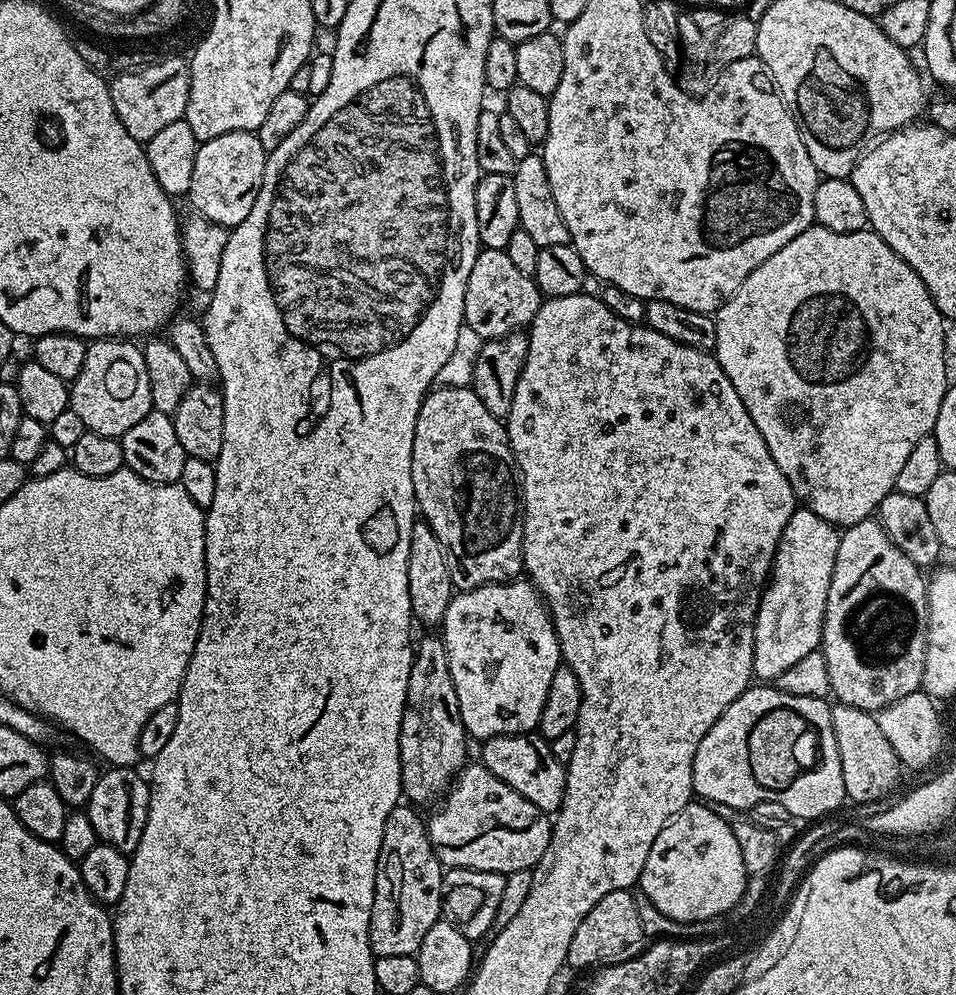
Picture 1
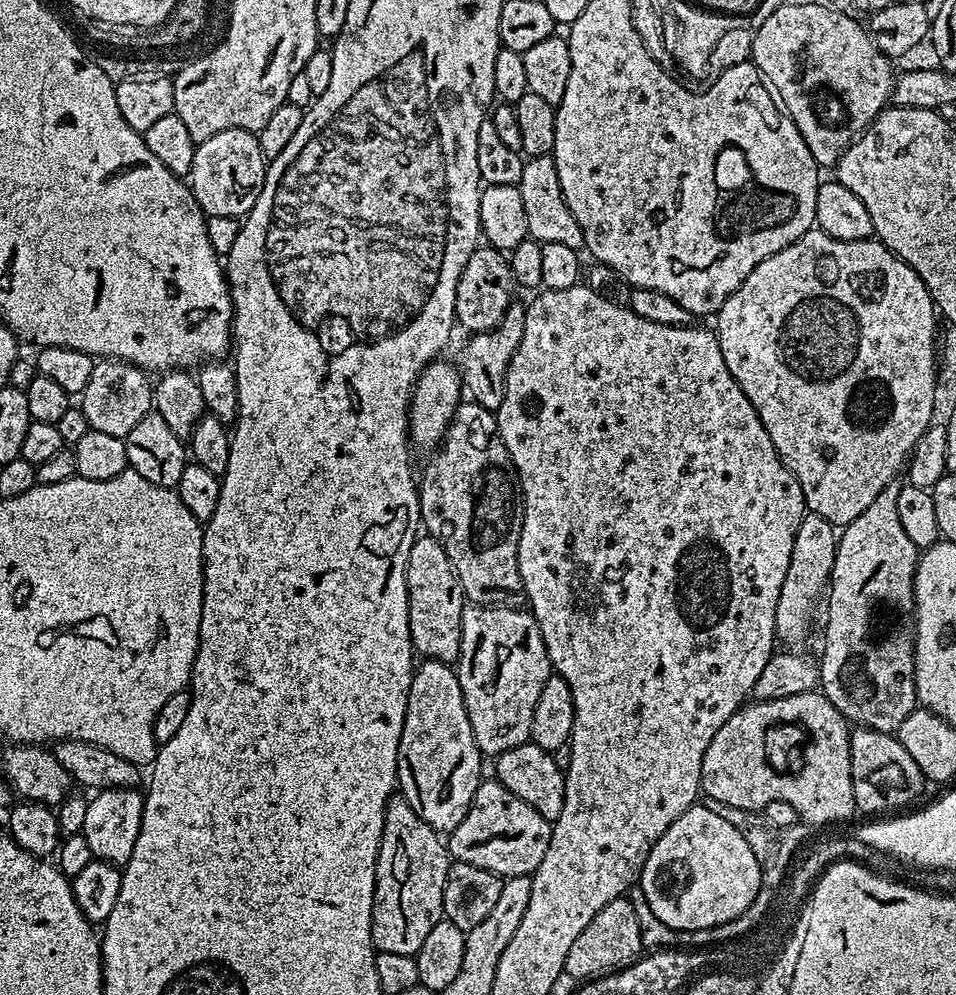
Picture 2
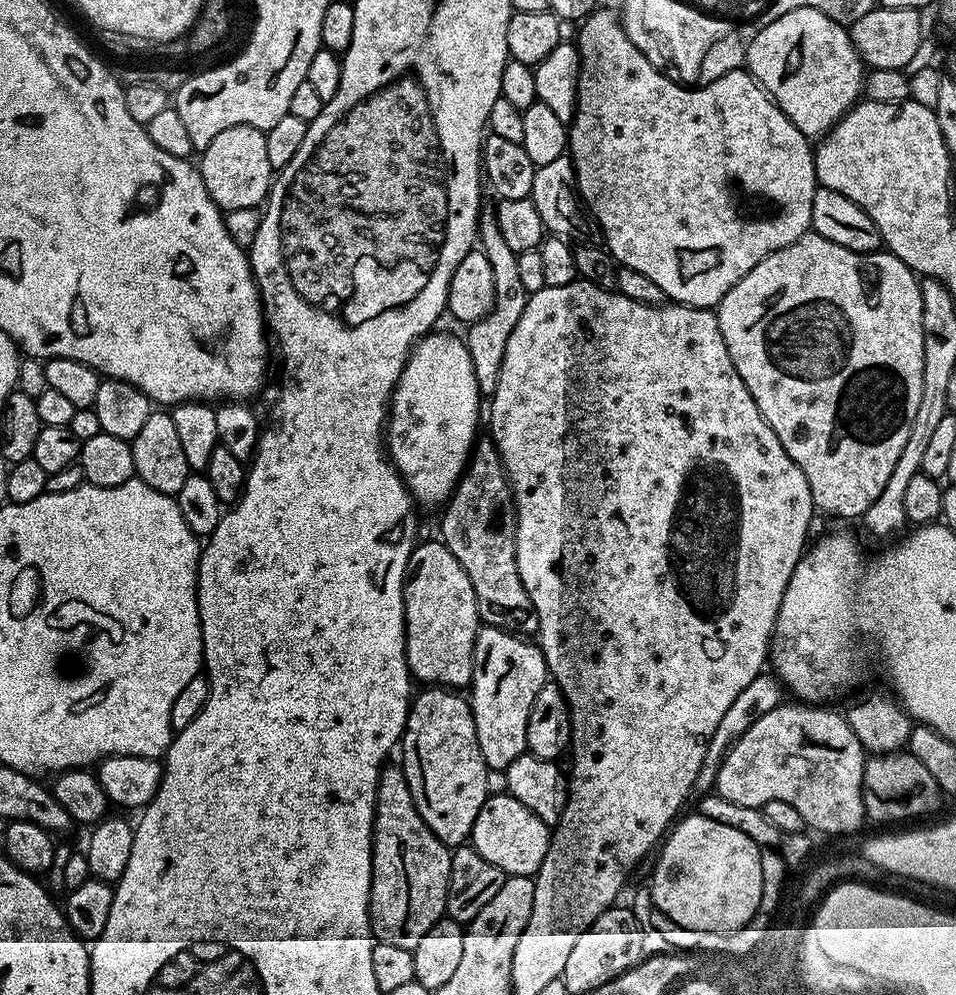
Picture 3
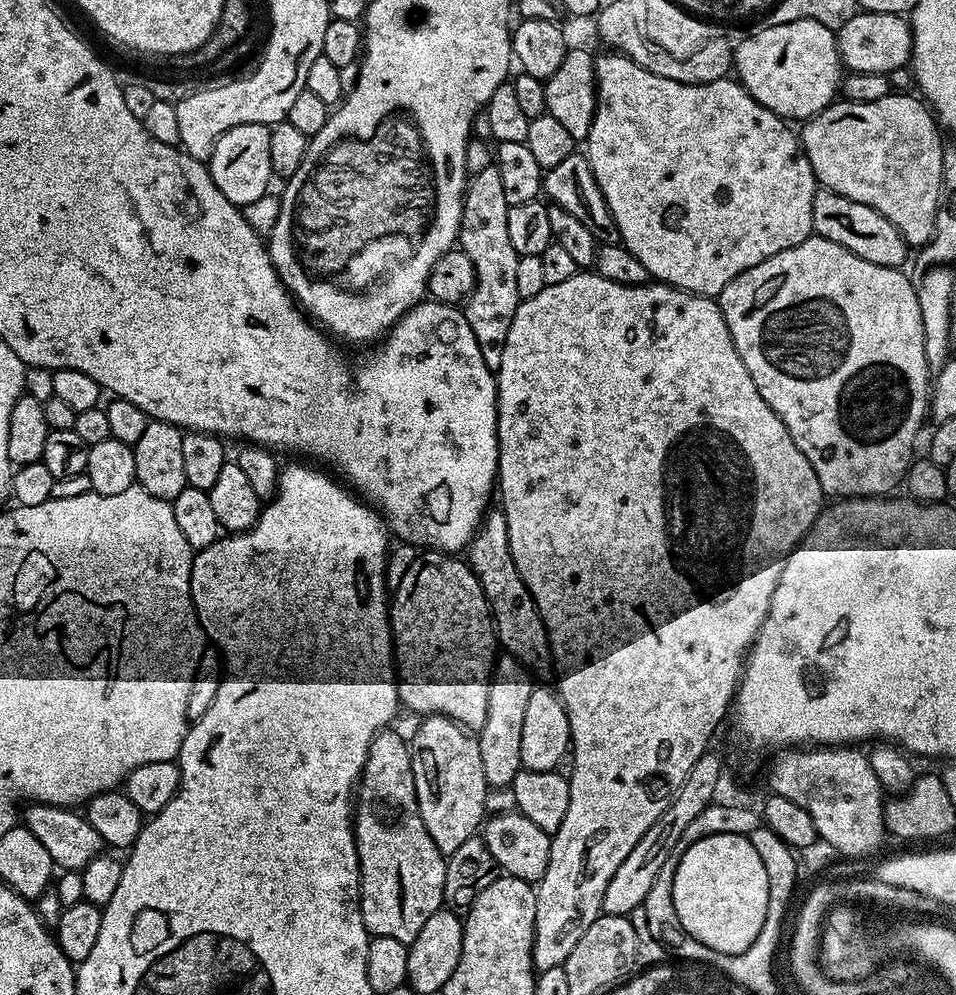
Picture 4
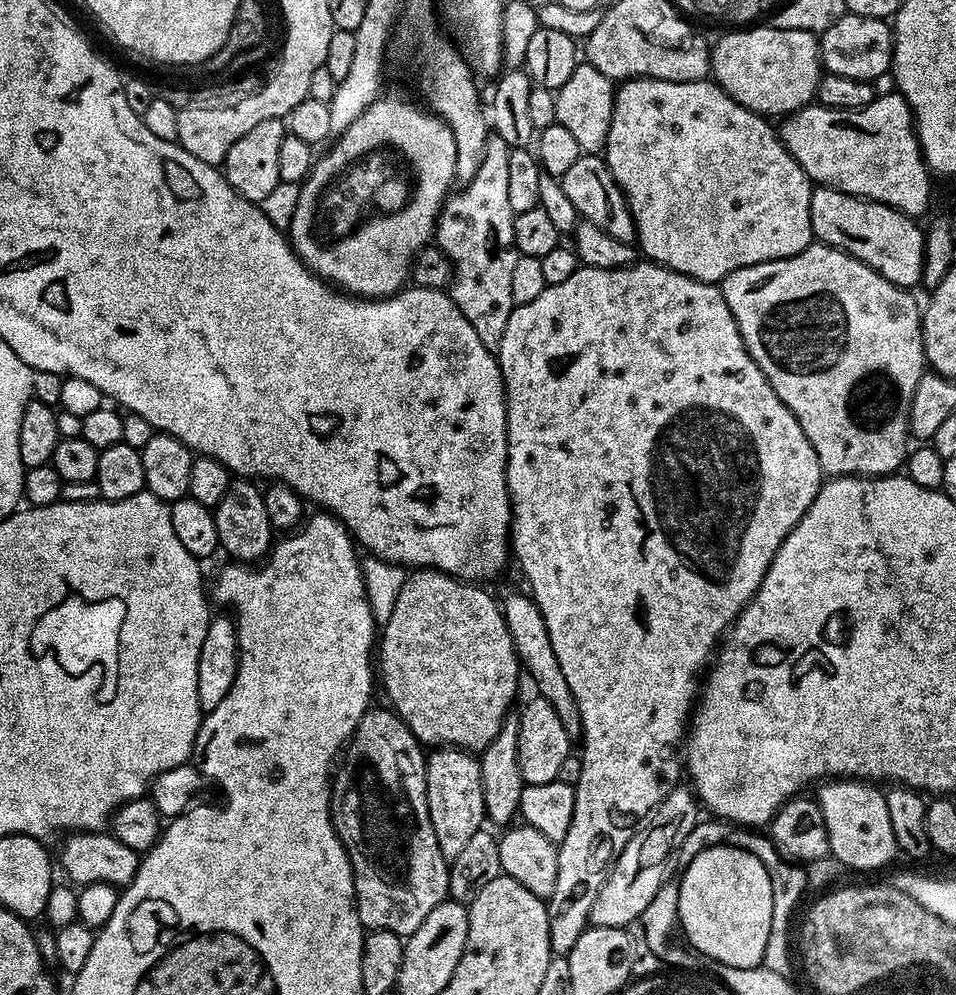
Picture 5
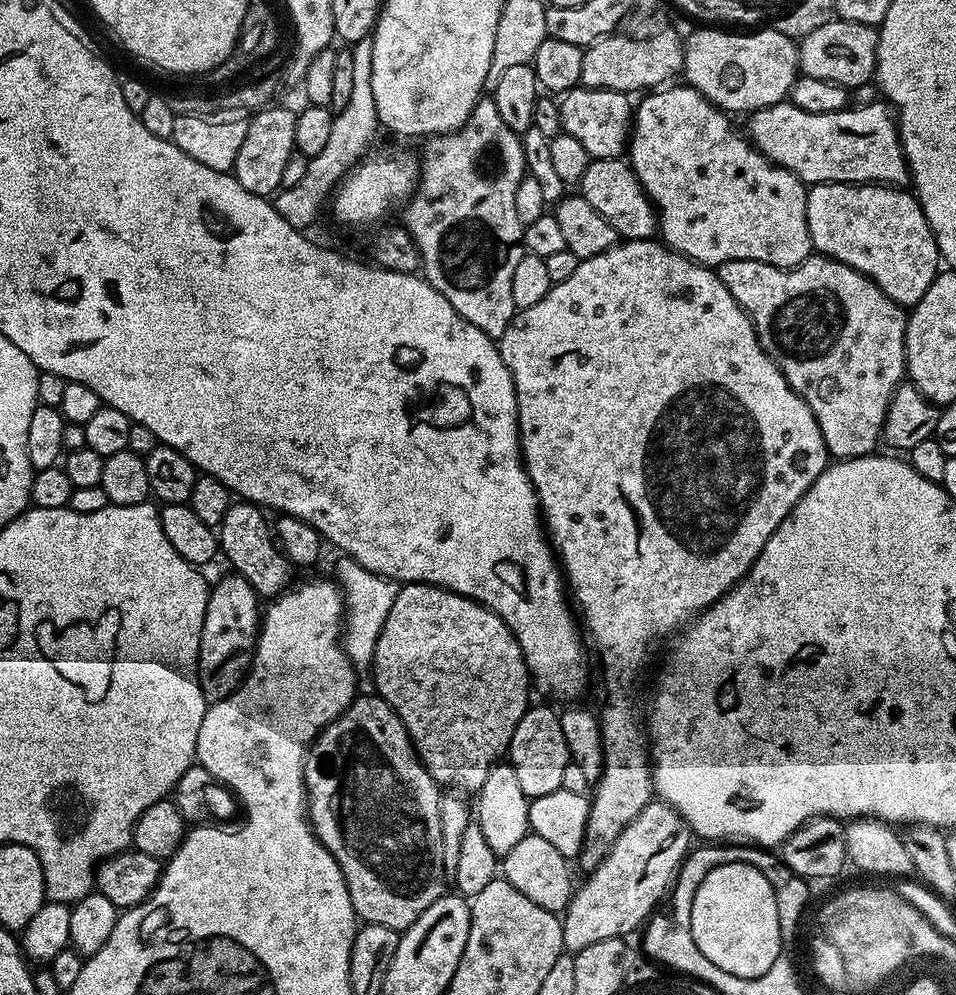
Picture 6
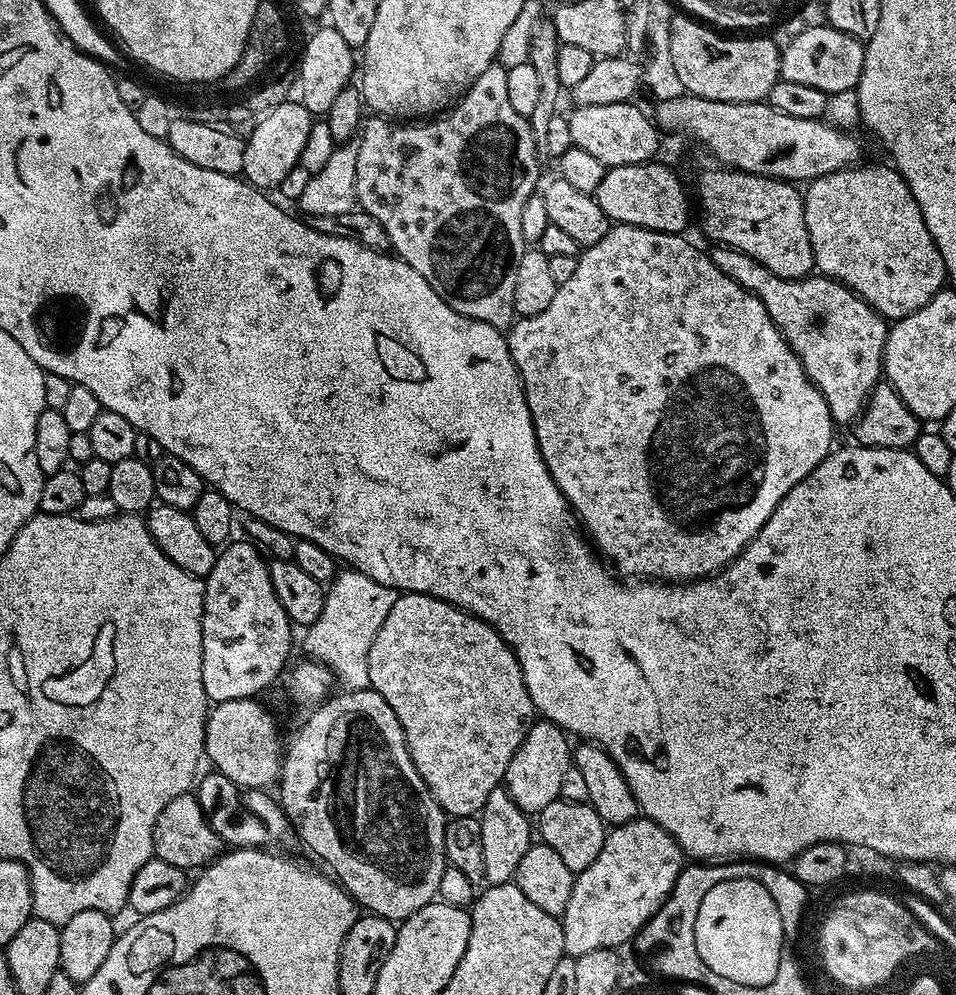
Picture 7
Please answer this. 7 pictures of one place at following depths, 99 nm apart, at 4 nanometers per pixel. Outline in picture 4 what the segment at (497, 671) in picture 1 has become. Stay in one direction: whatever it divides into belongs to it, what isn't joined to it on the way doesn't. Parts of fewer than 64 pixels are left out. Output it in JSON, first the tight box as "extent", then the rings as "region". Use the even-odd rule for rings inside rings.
{"extent":[478,663,534,790],"region":[[[507,663],[499,665],[499,675],[488,685],[486,722],[478,730],[478,739],[482,750],[482,774],[486,774],[486,782],[489,789],[492,790],[507,789],[522,770],[520,767],[522,717],[526,714],[526,705],[534,687],[533,681],[523,671],[518,670],[515,663]]]}

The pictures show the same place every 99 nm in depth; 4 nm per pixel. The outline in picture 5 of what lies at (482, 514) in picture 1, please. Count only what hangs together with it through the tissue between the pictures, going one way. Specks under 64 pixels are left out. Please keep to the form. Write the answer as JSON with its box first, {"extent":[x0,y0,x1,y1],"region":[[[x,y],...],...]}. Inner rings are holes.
{"extent":[498,591,582,738],"region":[[[527,591],[508,592],[504,597],[499,597],[498,603],[506,622],[506,630],[510,630],[516,656],[520,659],[527,679],[529,676],[536,683],[536,688],[540,691],[537,692],[539,699],[554,706],[554,714],[558,714],[562,726],[566,726],[569,738],[579,737],[582,733],[582,714],[578,714],[578,702],[574,702],[574,694],[570,694],[570,685],[562,674],[562,666],[558,666],[558,654],[554,654],[554,646],[550,646],[550,634],[535,600]]]}

